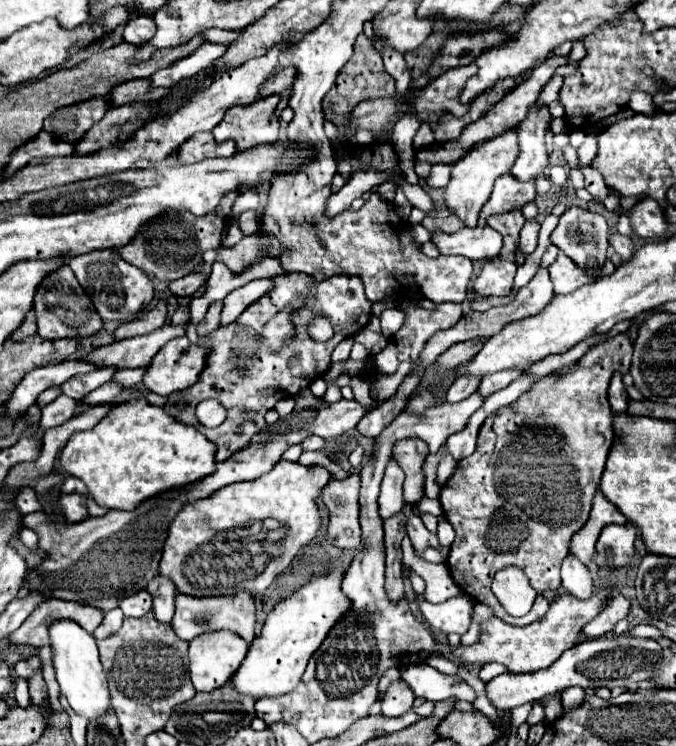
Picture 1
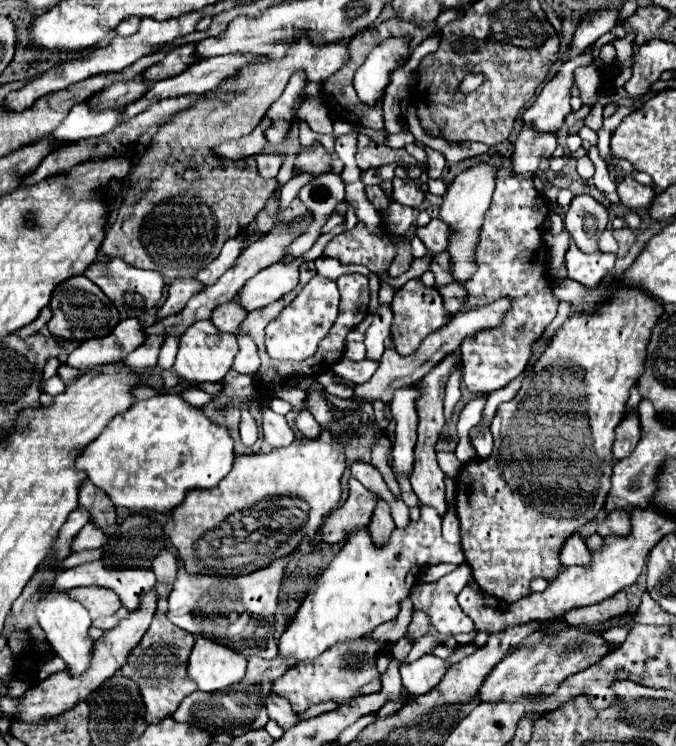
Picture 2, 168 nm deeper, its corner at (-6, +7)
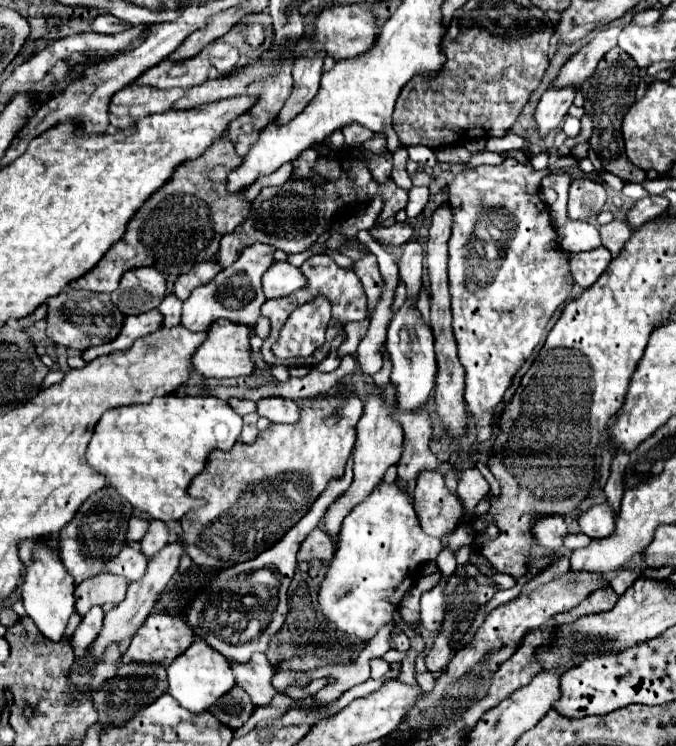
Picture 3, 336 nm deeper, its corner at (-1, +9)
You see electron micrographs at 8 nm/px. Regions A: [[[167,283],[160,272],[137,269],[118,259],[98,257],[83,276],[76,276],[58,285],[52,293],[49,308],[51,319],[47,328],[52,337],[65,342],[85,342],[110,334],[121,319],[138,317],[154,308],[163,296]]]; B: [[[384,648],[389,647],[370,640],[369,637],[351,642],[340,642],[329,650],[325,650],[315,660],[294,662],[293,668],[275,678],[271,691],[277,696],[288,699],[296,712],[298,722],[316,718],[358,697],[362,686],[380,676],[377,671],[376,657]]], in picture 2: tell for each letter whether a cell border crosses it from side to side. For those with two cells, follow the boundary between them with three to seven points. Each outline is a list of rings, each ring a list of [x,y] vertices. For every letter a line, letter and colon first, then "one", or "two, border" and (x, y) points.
A: two, border (83, 276), (85, 275), (114, 304), (121, 318)
B: two, border (339, 704), (335, 700), (313, 703), (297, 715)

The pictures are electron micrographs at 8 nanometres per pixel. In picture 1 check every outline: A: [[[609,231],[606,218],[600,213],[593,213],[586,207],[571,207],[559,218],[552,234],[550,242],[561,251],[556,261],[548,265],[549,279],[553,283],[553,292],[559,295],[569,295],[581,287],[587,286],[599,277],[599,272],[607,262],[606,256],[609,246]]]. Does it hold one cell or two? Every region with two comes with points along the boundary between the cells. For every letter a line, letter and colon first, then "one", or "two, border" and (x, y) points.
A: two, border (561, 252), (586, 274), (594, 278)

